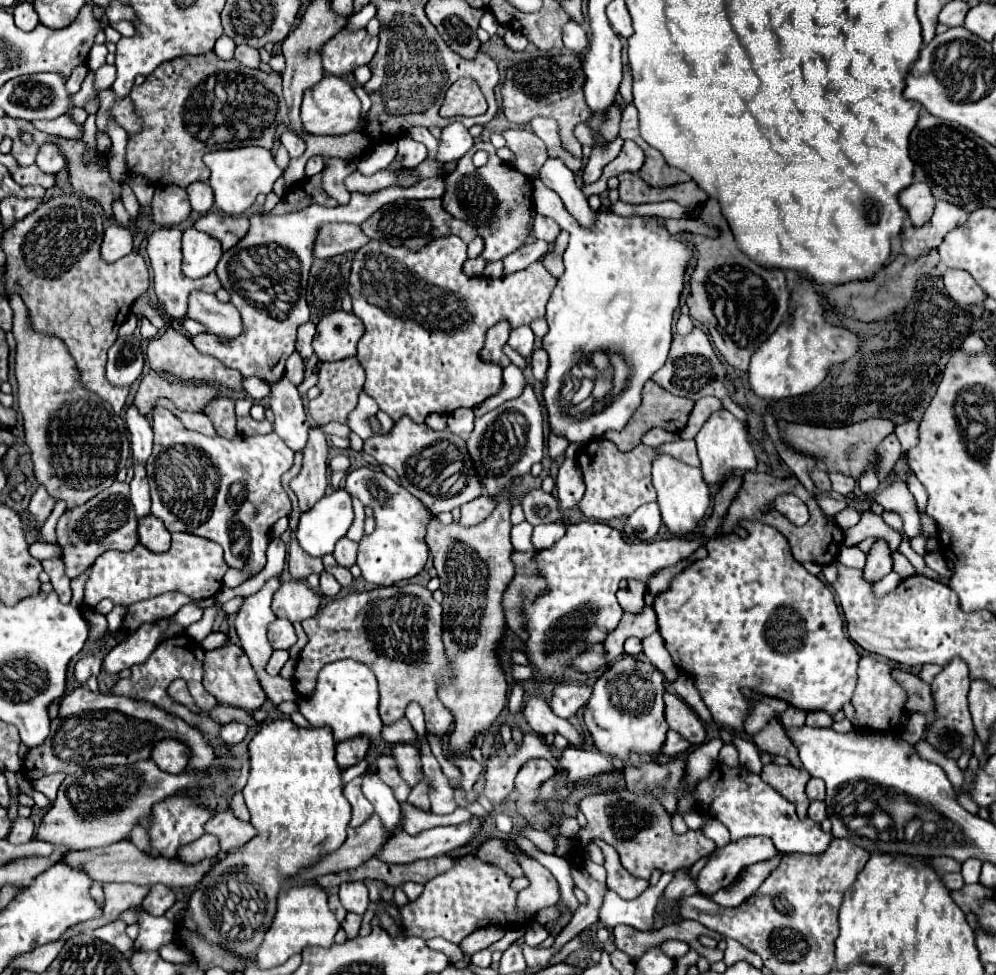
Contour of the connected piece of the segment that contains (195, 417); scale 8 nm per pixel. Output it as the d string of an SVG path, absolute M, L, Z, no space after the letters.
M165 398L158 399L154 406L156 407L159 405L168 407L178 418L180 418L181 422L184 424L184 426L186 426L186 428L201 432L202 434L211 437L217 435L212 422L205 414L199 412L182 412L178 410L170 400Z

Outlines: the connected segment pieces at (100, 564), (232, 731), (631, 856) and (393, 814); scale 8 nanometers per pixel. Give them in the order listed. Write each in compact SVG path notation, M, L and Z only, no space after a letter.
M186 532L172 534L172 546L164 554L154 554L142 544L136 544L130 552L108 550L106 554L98 556L86 580L84 602L94 608L100 600L108 598L114 604L130 606L166 592L182 592L192 600L204 600L212 598L222 588L222 576L226 574L226 570L228 566L218 544L194 534L190 536Z
M228 722L226 726L222 726L220 736L222 736L222 740L224 740L226 744L232 746L232 744L242 742L244 736L246 736L246 732L248 732L248 726L246 726L246 724L240 724L240 722Z
M628 790L596 794L596 796L584 798L580 802L580 810L586 816L586 828L578 830L578 834L574 836L576 846L586 848L596 838L612 844L620 854L622 866L636 878L648 880L654 868L658 868L662 872L690 868L700 858L704 858L712 850L716 850L716 844L712 840L708 840L702 834L702 830L696 830L696 832L688 830L686 834L676 836L670 826L670 816L650 796L638 798L636 794L632 794Z
M364 774L362 792L372 802L374 812L380 816L384 830L392 834L400 822L400 804L396 802L392 790L378 778L378 774Z

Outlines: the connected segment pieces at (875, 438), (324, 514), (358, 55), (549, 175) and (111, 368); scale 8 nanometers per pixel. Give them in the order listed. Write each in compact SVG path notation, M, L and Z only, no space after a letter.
M870 418L870 420L862 420L856 424L848 424L842 428L824 428L824 426L806 426L806 424L788 424L784 420L780 420L782 426L782 438L786 438L786 442L790 442L790 446L794 446L796 450L804 452L804 454L814 454L818 456L828 470L838 470L846 476L852 478L860 478L862 472L870 466L874 466L876 456L874 456L874 448L888 436L894 432L894 422L884 420L884 418Z
M344 488L334 490L316 502L316 506L300 516L298 524L298 542L310 556L324 556L334 552L334 544L346 536L348 528L354 522L352 498Z
M364 28L340 30L320 50L322 66L326 74L344 76L354 72L356 66L368 64L376 52L378 36L370 36Z
M548 158L544 162L544 166L540 168L540 180L560 196L566 210L570 214L574 214L574 218L582 226L594 224L596 212L590 210L588 200L584 198L582 190L576 186L574 172L570 168L566 168L566 164L560 158Z
M122 336L108 350L106 376L114 386L132 384L144 368L144 352L138 336Z

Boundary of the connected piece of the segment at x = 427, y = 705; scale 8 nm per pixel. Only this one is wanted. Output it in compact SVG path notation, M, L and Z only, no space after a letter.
M406 584L406 586L390 586L390 588L374 588L374 590L362 590L362 592L350 592L346 594L344 598L340 600L334 600L330 604L326 604L316 616L308 618L306 622L302 622L306 634L308 634L308 644L304 646L304 650L300 652L298 656L298 662L296 662L296 672L294 672L294 686L296 686L296 692L300 696L310 696L310 692L314 692L314 686L316 686L316 674L320 672L322 666L334 662L334 660L344 660L344 658L352 658L352 660L358 660L358 662L364 662L366 666L370 666L370 670L376 674L378 678L378 684L380 684L380 718L384 724L392 724L396 720L400 720L404 716L404 710L410 702L418 702L426 714L426 726L428 726L428 732L430 734L438 734L438 736L444 736L448 732L448 728L452 726L454 718L452 718L452 712L442 706L442 702L438 700L436 696L436 688L446 682L446 656L444 656L444 650L442 650L442 606L432 598L432 592L424 586L416 586L416 584Z

